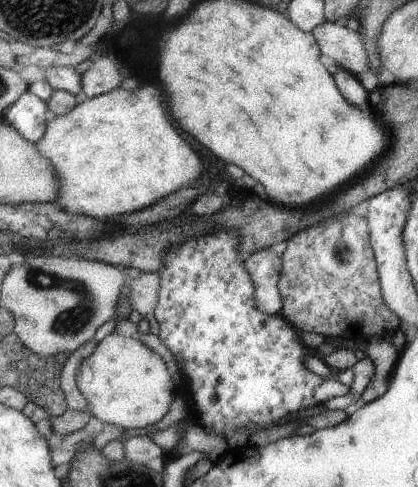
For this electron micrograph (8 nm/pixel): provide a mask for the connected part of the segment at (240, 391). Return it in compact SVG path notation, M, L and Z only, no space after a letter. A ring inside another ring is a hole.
M221 230L221 232L213 232L213 234L199 234L199 236L195 236L195 238L191 238L191 240L187 240L187 242L183 242L183 244L177 244L177 246L173 246L173 248L169 248L169 252L165 252L163 256L161 256L161 260L163 260L163 266L161 266L161 270L158 271L159 276L161 276L161 288L159 288L159 298L157 298L157 306L155 306L154 316L159 322L159 339L169 350L172 352L174 359L176 361L177 366L179 367L182 380L189 385L189 392L191 400L188 400L187 407L191 410L195 410L197 412L200 425L203 427L203 430L207 432L207 434L215 434L215 436L221 436L221 438L226 439L227 436L233 436L233 432L239 432L241 428L247 428L250 430L249 437L253 434L259 433L262 430L267 430L271 426L275 427L277 424L273 424L275 420L279 420L279 418L283 418L283 416L287 416L288 414L297 413L301 410L306 410L310 406L320 406L321 402L325 402L327 398L331 398L331 396L343 396L343 394L347 394L351 392L351 388L349 386L344 385L339 382L335 378L335 382L323 382L319 375L315 376L315 374L311 374L309 370L305 370L305 366L303 366L303 346L301 346L301 342L299 342L299 338L297 338L297 334L293 332L294 325L291 321L281 320L279 318L279 314L265 314L265 312L261 312L261 310L257 310L255 308L255 300L253 300L253 296L255 296L255 286L253 286L253 282L251 282L251 276L247 274L247 270L243 268L243 260L240 260L241 257L241 239L239 232L235 232L235 230Z

